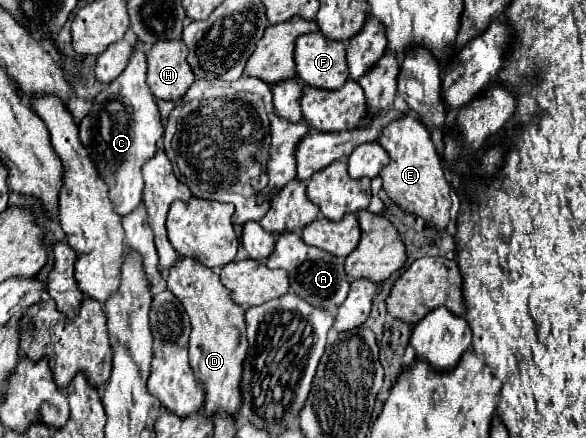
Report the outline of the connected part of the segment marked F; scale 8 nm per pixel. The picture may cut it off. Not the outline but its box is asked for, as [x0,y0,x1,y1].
[295,32,349,90]

